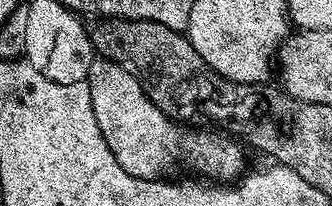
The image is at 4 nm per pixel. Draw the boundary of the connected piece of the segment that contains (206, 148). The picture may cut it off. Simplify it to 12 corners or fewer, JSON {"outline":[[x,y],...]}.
{"outline":[[111,59],[90,66],[88,107],[132,178],[177,171],[230,185],[241,142],[170,119]]}

